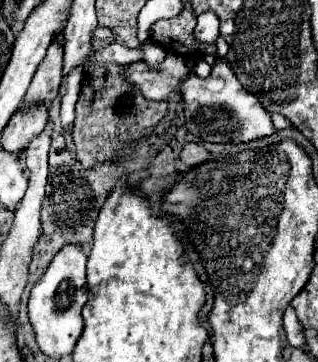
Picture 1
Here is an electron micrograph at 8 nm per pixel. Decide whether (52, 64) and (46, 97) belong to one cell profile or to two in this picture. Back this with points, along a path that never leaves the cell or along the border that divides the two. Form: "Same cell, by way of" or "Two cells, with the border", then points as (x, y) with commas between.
Same cell, by way of (45, 95)

